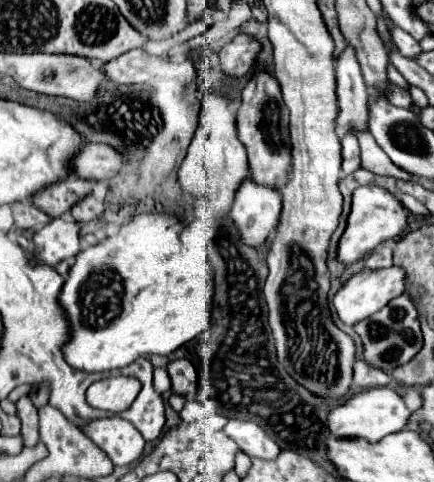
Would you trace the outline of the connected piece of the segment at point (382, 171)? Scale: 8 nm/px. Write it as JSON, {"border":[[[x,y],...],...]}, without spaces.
{"border":[[[366,132],[364,136],[358,136],[358,142],[360,142],[360,162],[362,162],[362,168],[370,170],[372,174],[378,174],[378,176],[392,176],[392,178],[398,178],[398,180],[404,180],[404,182],[412,182],[414,176],[402,168],[398,168],[376,144],[376,140],[372,140],[372,134]]]}

